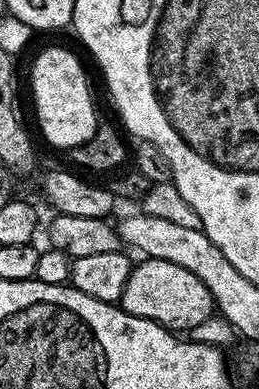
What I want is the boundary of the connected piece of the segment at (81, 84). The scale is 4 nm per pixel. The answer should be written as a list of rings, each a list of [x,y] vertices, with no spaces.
[[[52,45],[44,49],[32,61],[32,101],[36,104],[36,121],[40,124],[40,133],[56,149],[69,151],[90,139],[98,124],[96,105],[92,102],[92,89],[88,86],[88,77],[84,74],[84,65],[68,49]]]

